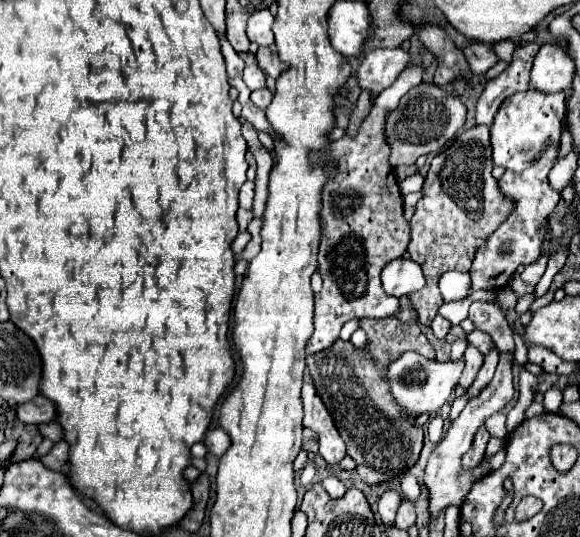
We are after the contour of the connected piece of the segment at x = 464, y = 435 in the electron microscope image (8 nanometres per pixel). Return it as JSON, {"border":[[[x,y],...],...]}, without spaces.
{"border":[[[501,351],[499,353],[499,365],[495,371],[495,377],[491,379],[491,385],[485,385],[485,389],[479,391],[479,397],[471,399],[465,409],[461,411],[461,415],[451,423],[451,427],[447,429],[445,437],[439,441],[439,445],[435,447],[435,451],[429,457],[427,469],[425,469],[425,485],[429,487],[429,511],[431,517],[437,517],[437,513],[449,505],[461,505],[465,495],[469,493],[471,485],[490,472],[486,464],[480,464],[474,469],[464,470],[461,465],[461,457],[463,453],[469,449],[473,435],[477,433],[477,429],[493,415],[505,409],[507,403],[511,403],[513,395],[515,395],[515,387],[513,387],[513,351]]]}

